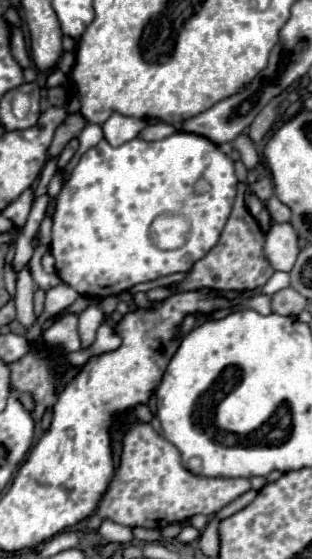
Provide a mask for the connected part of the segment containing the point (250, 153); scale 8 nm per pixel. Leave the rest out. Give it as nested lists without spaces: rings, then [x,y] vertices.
[[[238,135],[238,139],[234,139],[234,143],[232,143],[232,145],[240,151],[240,159],[242,159],[242,163],[246,165],[246,169],[248,169],[248,171],[250,171],[250,169],[254,169],[254,167],[258,165],[258,161],[260,161],[258,151],[256,151],[254,143],[252,143],[246,135]]]

